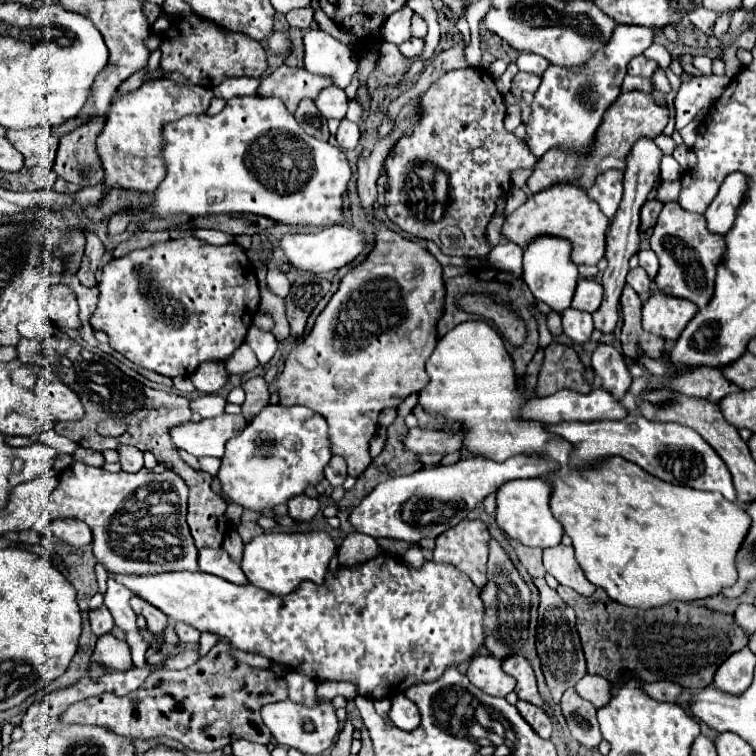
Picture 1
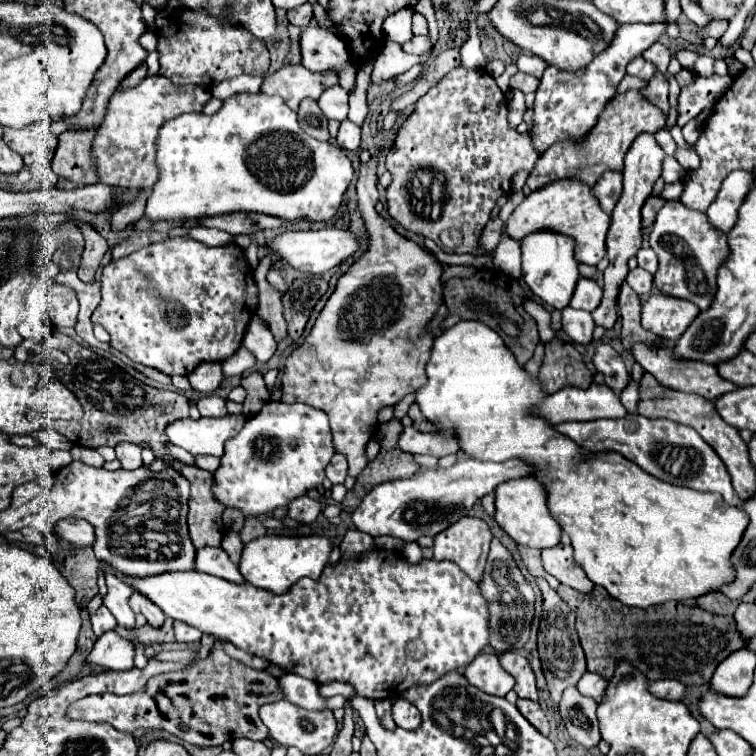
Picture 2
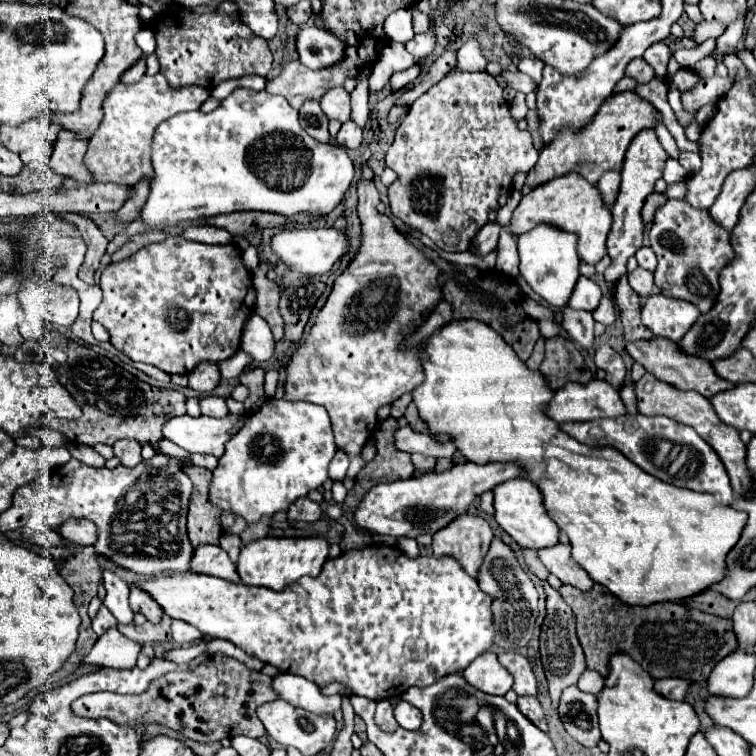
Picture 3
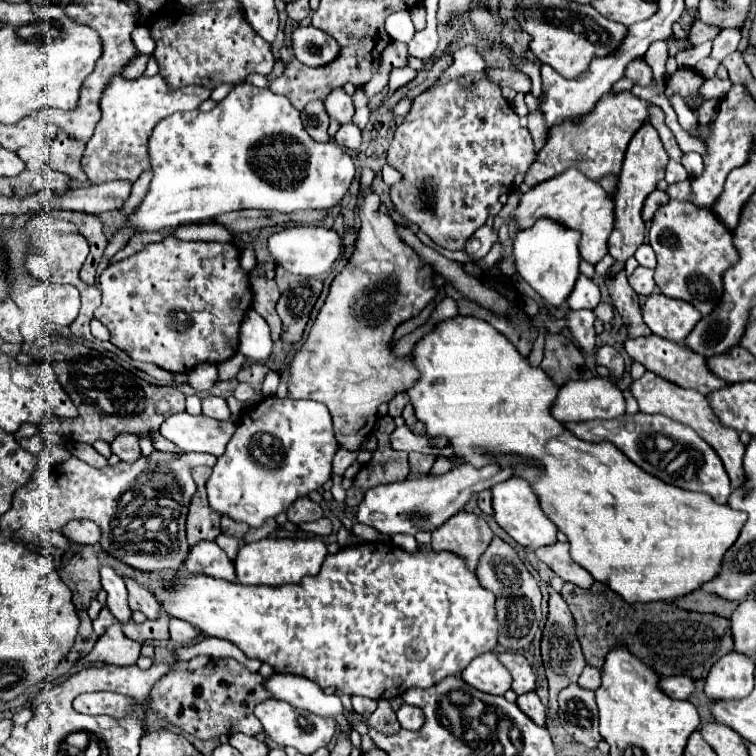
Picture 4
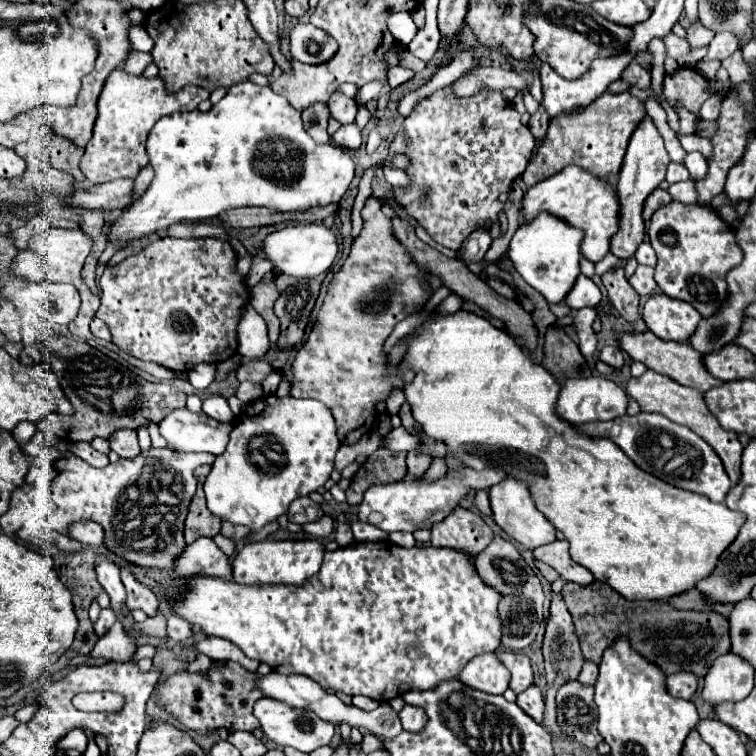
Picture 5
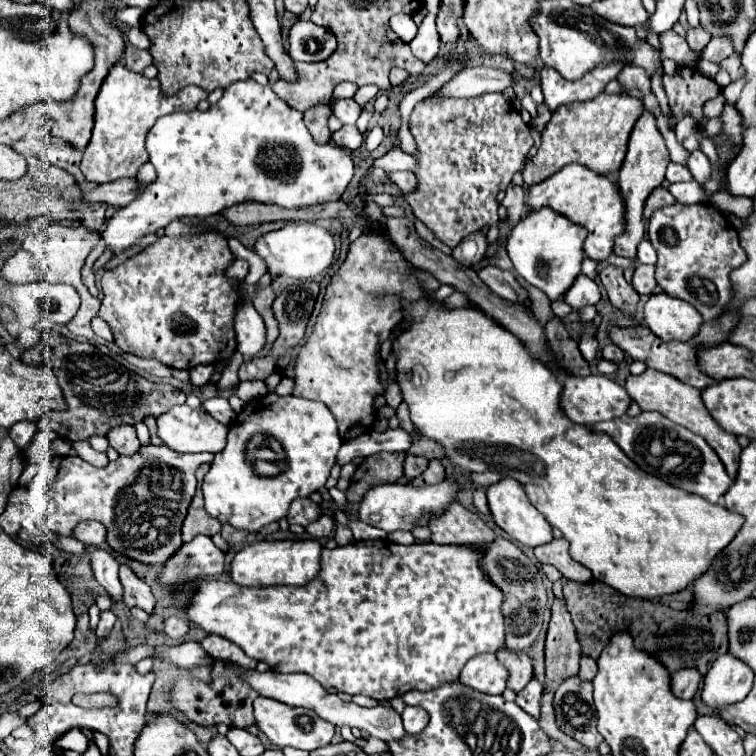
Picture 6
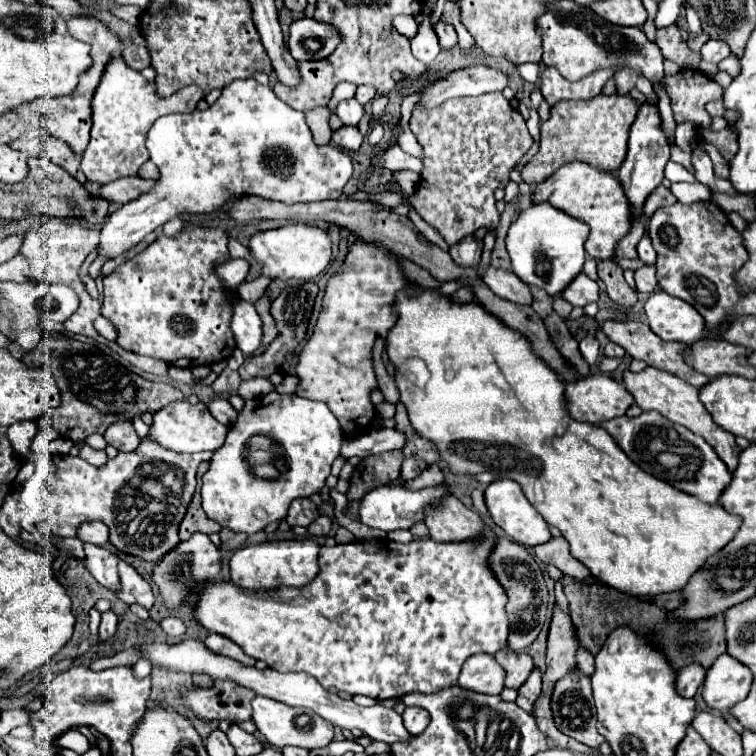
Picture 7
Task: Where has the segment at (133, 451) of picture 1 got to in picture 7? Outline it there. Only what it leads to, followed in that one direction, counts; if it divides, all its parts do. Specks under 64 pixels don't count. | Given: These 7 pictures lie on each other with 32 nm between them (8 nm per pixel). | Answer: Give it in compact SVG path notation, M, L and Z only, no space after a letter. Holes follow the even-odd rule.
M116 422L116 424L112 424L104 432L104 438L106 438L108 444L112 444L114 448L118 448L122 452L132 452L140 444L140 438L138 438L136 430L132 428L132 422Z

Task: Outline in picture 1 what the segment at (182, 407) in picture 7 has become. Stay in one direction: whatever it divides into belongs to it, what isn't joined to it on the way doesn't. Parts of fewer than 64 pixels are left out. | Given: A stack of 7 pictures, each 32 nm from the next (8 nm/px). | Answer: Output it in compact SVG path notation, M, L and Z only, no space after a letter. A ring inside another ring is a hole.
M224 414L224 416L216 416L212 420L200 420L200 422L184 422L178 424L176 428L172 428L170 438L178 448L184 448L186 452L190 452L192 456L200 458L200 456L216 456L222 458L224 456L224 444L238 436L242 432L242 428L246 426L246 420L242 414L232 416L232 414Z

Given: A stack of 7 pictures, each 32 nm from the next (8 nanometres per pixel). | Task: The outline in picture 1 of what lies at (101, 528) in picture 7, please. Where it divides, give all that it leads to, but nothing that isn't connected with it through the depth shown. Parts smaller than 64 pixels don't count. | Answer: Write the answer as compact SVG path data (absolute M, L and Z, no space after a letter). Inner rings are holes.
M52 520L46 526L44 536L50 540L62 540L76 548L92 544L92 530L82 520Z

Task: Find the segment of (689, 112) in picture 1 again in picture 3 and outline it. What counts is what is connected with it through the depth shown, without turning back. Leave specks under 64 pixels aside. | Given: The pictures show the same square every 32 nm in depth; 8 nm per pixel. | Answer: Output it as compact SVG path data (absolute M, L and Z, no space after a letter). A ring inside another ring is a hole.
M712 76L712 78L708 78L708 80L700 80L700 84L698 84L692 92L686 92L686 94L682 96L684 108L686 108L688 112L696 114L700 106L720 100L720 96L724 96L724 92L728 92L730 86L732 86L732 80L730 80L730 78Z

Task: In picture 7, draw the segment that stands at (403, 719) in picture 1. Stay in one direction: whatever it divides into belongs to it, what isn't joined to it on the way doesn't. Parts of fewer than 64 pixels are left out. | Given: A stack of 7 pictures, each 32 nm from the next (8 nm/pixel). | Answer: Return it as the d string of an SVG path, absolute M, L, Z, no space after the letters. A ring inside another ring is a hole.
M406 708L404 714L402 714L402 718L404 718L406 730L408 730L410 734L414 734L414 736L420 734L420 732L428 726L428 720L430 720L428 712L422 710L422 708Z

